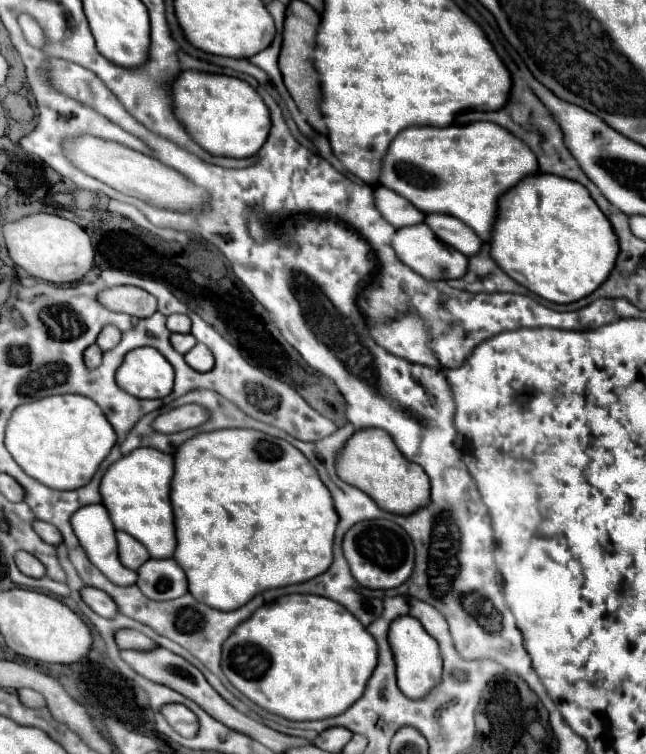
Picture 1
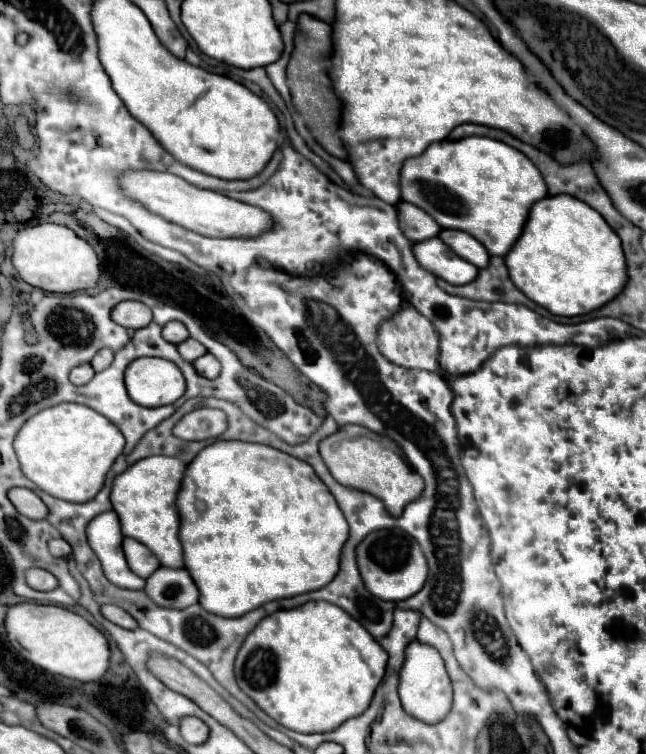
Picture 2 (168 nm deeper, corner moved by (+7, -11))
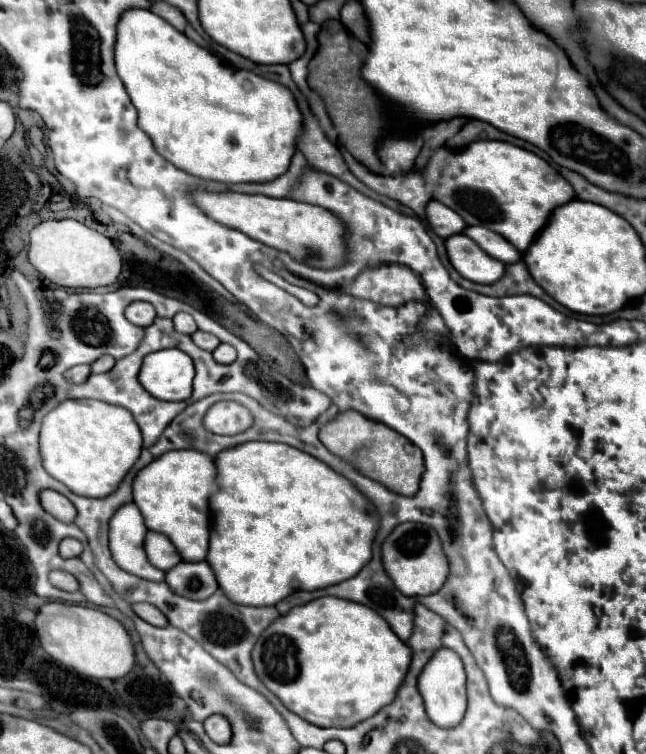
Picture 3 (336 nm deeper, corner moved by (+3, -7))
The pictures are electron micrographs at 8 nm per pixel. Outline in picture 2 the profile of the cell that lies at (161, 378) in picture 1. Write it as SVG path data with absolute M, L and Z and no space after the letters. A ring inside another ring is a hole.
M136 358L128 364L124 382L130 400L146 408L174 404L186 390L178 366L162 358Z

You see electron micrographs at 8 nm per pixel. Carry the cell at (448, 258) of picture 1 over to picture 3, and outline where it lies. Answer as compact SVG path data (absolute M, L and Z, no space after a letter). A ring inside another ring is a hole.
M456 234L446 238L446 250L452 266L472 282L492 284L504 276L506 264L492 260L492 256L482 252L482 248L468 236Z

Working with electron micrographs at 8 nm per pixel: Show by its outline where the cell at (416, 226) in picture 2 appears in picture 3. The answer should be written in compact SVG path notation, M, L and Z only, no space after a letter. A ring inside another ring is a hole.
M432 200L428 204L426 218L428 218L428 224L432 226L432 230L442 238L460 234L468 226L460 214L456 214L452 208L440 204L438 200Z

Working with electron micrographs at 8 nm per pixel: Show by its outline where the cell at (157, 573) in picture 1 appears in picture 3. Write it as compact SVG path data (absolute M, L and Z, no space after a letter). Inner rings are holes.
M180 562L166 572L166 582L176 594L192 600L204 600L218 590L216 576L206 562Z

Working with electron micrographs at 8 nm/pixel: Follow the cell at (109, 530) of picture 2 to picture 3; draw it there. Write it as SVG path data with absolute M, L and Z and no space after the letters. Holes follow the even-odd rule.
M134 502L124 504L110 520L110 550L120 564L130 574L136 574L138 578L152 580L152 582L164 582L166 572L152 566L146 552L144 552L144 538L146 538L146 524L142 518L142 512L138 512L138 506Z

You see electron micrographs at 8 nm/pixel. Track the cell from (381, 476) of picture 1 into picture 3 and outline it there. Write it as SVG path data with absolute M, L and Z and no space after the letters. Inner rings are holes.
M344 410L320 428L320 440L332 454L350 460L362 470L362 474L376 482L382 482L386 488L404 496L412 496L418 492L418 482L424 474L422 450L396 430L380 422L372 422L356 410Z

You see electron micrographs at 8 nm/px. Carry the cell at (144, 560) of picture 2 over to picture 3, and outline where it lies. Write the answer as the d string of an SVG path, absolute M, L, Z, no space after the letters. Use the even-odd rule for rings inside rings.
M152 530L146 536L146 554L148 560L164 572L168 568L174 568L178 562L182 562L182 556L176 552L176 546L164 534Z

